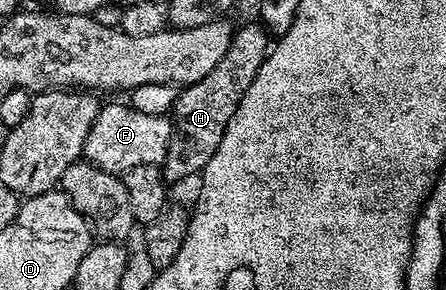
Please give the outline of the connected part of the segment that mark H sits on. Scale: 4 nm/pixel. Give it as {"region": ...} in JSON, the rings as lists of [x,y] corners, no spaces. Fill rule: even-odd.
{"region":[[[258,21],[255,22],[248,26],[240,25],[236,29],[229,44],[229,52],[221,56],[217,68],[213,68],[205,80],[197,80],[197,84],[184,86],[176,93],[171,143],[167,159],[161,164],[168,183],[179,182],[190,174],[198,175],[205,164],[213,160],[213,152],[217,152],[217,144],[221,144],[221,136],[225,136],[225,128],[233,112],[237,112],[237,104],[241,104],[241,96],[249,92],[249,84],[253,84],[269,53],[268,31]]]}

